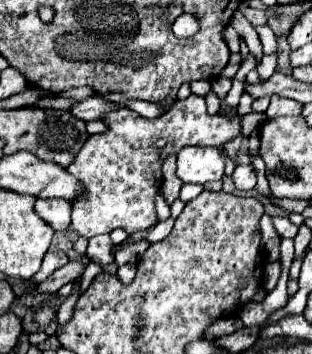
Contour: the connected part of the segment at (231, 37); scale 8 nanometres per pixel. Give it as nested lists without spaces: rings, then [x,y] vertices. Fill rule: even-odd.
[[[227,25],[227,27],[225,27],[223,37],[225,37],[225,41],[227,41],[227,45],[229,45],[231,53],[239,53],[239,33],[237,33],[231,25]]]

